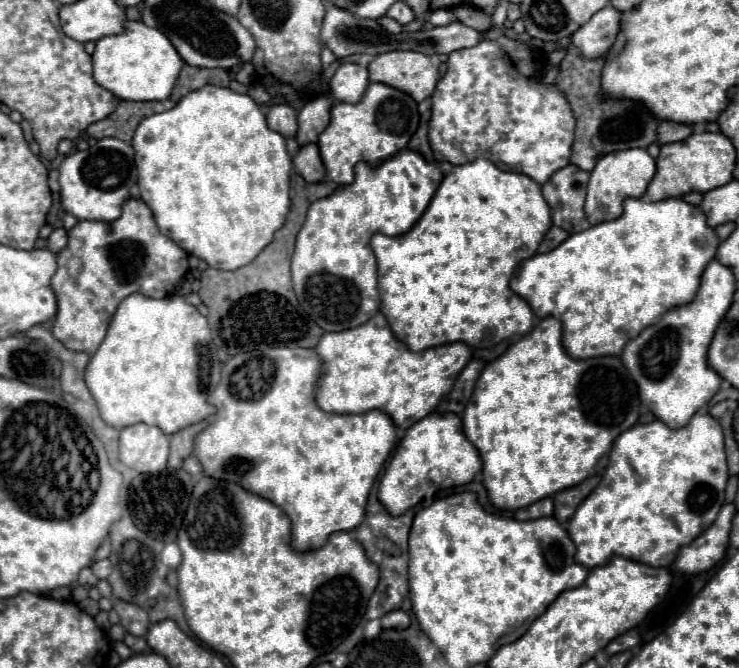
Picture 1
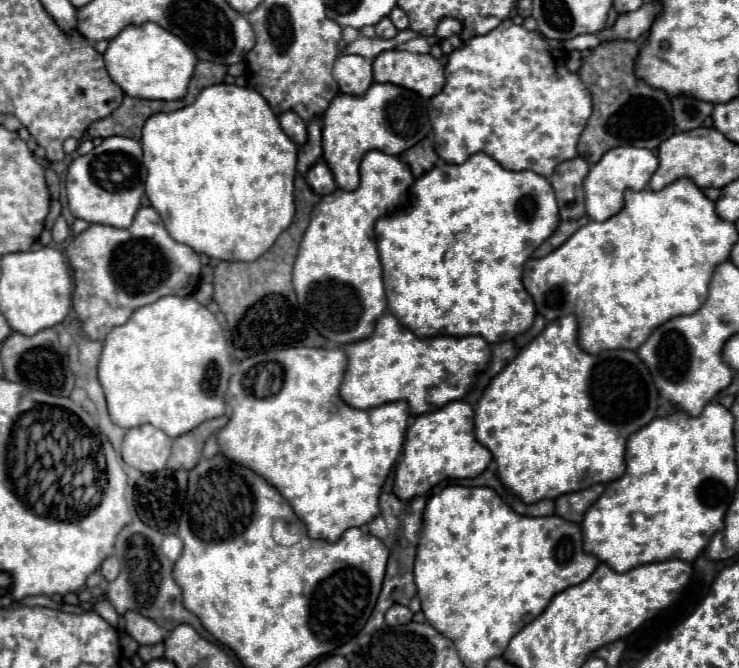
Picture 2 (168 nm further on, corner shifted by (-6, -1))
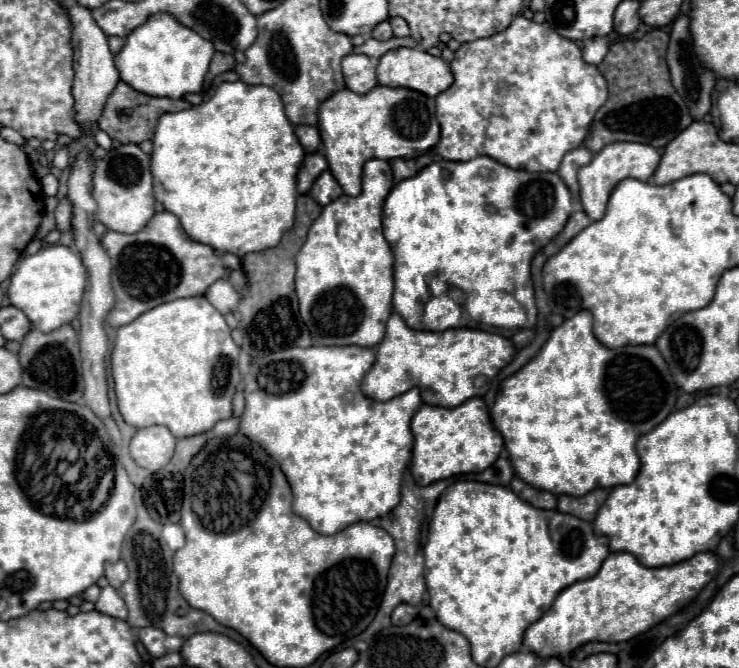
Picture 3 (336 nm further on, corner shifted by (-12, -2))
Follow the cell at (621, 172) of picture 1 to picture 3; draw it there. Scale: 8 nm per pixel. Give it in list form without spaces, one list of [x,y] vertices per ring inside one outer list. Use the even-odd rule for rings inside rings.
[[[610,143],[600,153],[596,153],[594,159],[578,171],[580,203],[582,203],[584,211],[588,213],[588,217],[594,221],[604,217],[608,199],[610,199],[616,183],[620,183],[620,179],[632,177],[638,181],[648,181],[654,175],[658,163],[660,163],[660,153],[654,147],[648,147],[642,143]]]

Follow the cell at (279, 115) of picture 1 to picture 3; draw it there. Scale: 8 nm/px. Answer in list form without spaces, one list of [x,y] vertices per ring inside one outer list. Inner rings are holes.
[[[296,125],[294,131],[296,131],[302,147],[306,149],[306,153],[314,153],[320,147],[320,135],[318,135],[316,127],[312,127],[312,125]]]

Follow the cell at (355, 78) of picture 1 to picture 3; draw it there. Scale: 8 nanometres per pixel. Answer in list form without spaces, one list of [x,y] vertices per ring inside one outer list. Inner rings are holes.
[[[348,55],[342,59],[342,73],[346,79],[346,87],[354,93],[368,93],[378,85],[376,79],[376,59],[368,55]]]

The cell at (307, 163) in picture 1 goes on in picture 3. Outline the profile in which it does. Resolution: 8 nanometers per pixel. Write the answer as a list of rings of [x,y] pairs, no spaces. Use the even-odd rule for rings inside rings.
[[[326,169],[312,185],[310,195],[318,201],[318,203],[330,203],[332,199],[338,199],[342,195],[342,187],[336,183],[336,179],[332,177],[332,173]]]

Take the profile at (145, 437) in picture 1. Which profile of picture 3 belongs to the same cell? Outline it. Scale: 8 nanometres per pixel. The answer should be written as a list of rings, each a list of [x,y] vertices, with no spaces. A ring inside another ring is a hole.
[[[162,425],[138,429],[130,441],[132,459],[150,473],[160,471],[172,459],[176,437]]]

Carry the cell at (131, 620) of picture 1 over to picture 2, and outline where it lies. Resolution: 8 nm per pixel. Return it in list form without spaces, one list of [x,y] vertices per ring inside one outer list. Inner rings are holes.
[[[126,612],[124,614],[126,618],[126,632],[138,642],[138,644],[160,644],[164,640],[164,634],[162,634],[162,628],[150,620],[150,618],[144,618],[142,614],[138,612]]]

